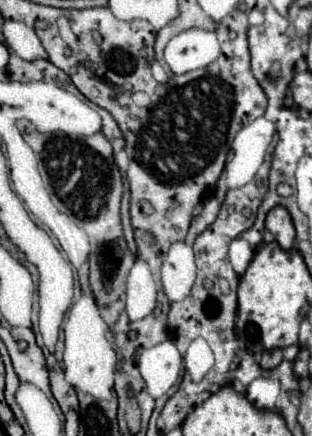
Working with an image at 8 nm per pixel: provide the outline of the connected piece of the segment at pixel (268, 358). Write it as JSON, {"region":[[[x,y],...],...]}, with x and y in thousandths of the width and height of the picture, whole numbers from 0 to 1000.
{"region":[[[853,800],[840,810],[833,842],[840,846],[878,846],[878,837],[891,837],[891,828],[904,828],[904,800]]]}

